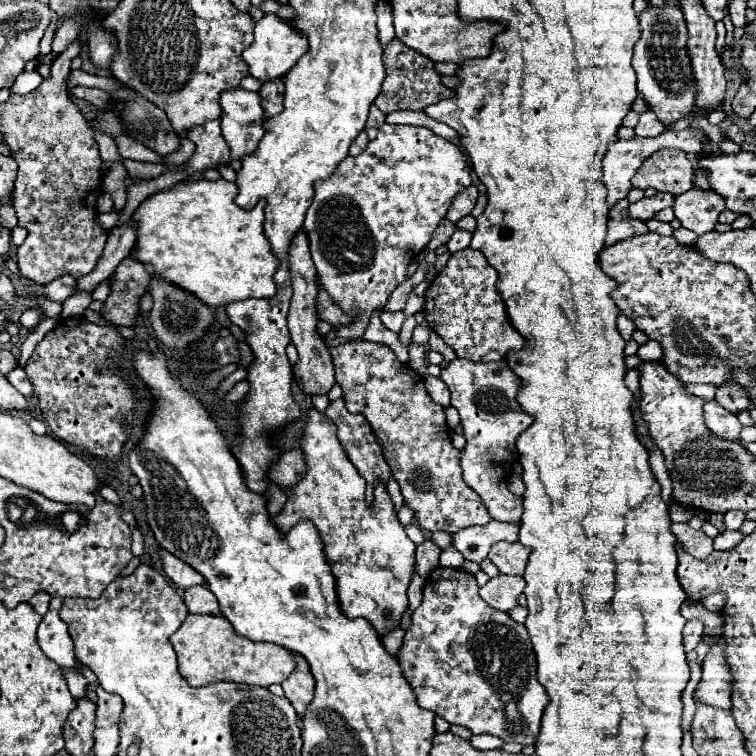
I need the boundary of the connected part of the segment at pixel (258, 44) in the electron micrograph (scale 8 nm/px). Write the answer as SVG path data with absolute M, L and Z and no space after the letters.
M270 13L270 15L264 15L260 21L256 21L254 41L244 51L242 59L248 63L252 77L256 77L260 81L268 81L268 79L276 79L276 77L286 75L306 51L308 51L306 35L296 31L288 21L284 21L278 15Z

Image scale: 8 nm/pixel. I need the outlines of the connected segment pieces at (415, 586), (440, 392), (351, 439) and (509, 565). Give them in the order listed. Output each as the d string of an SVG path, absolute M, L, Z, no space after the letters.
M414 569L414 575L412 575L410 585L408 585L408 609L406 609L406 613L412 613L420 605L420 601L422 601L422 587L424 587L424 579Z
M426 377L426 389L430 393L430 397L440 403L442 407L448 407L450 405L450 391L448 387L444 385L444 381L440 377Z
M342 397L336 399L336 401L332 401L332 403L328 405L326 415L330 415L330 419L334 419L334 423L336 423L336 427L338 427L338 441L340 441L340 445L344 447L348 459L350 459L350 461L354 463L354 467L364 475L364 479L366 479L366 501L370 503L370 499L374 499L372 493L374 493L376 481L378 481L378 479L380 479L380 481L388 481L388 477L390 477L390 467L386 465L386 461L384 461L384 457L382 457L382 449L380 449L380 445L378 445L378 441L376 441L376 437L374 437L374 433L372 433L372 429L370 429L370 425L368 425L366 417L362 417L360 413L350 413L350 411L346 409Z
M500 541L490 549L490 559L492 563L508 575L524 575L524 569L528 565L528 555L530 547L524 547L522 543L508 543Z

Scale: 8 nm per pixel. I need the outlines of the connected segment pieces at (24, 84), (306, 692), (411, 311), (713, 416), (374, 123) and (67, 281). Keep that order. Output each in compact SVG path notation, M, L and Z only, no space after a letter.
M24 71L22 75L18 75L18 79L10 87L10 91L12 93L28 93L28 91L34 91L40 83L42 83L42 75L38 71Z
M296 655L296 669L282 683L282 687L284 687L284 695L290 699L290 703L298 711L298 715L304 717L308 711L308 705L314 699L316 685L314 685L314 677L310 675L308 663L306 663L306 659L302 659L302 655Z
M412 290L409 294L406 306L403 310L406 318L422 311L424 303L424 298L418 297Z
M714 399L704 403L704 421L706 421L706 427L718 437L740 441L740 429L742 429L740 421L736 419L734 413L718 405Z
M372 105L370 107L370 115L368 115L368 123L366 123L366 127L382 127L386 123L386 115L376 107L376 105Z
M62 275L62 277L54 279L54 283L46 285L46 297L52 301L58 301L58 303L64 303L70 295L76 293L76 289L78 289L76 285L78 285L76 277Z

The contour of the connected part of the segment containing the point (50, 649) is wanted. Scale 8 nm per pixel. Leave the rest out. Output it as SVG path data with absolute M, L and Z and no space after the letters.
M48 611L38 627L38 643L42 651L56 661L64 671L72 671L82 675L80 661L76 659L72 639L68 635L66 623L58 617L56 611Z

